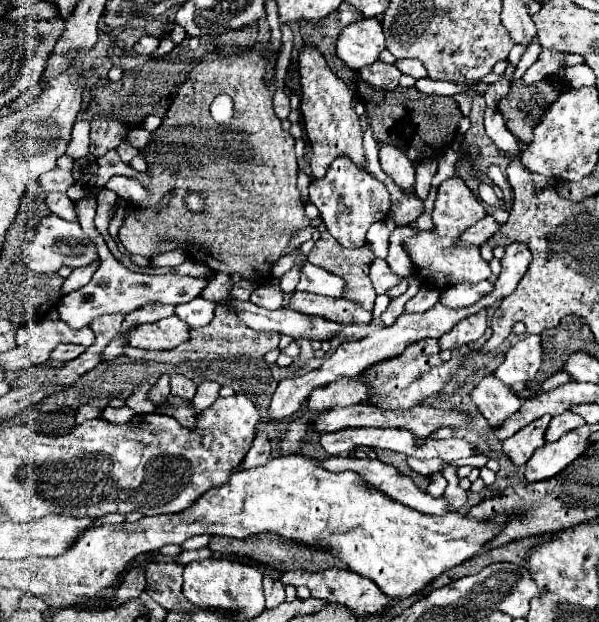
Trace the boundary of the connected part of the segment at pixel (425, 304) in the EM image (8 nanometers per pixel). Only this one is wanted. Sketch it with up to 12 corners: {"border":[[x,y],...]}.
{"border":[[421,286],[403,312],[427,312],[439,300],[435,288]]}

